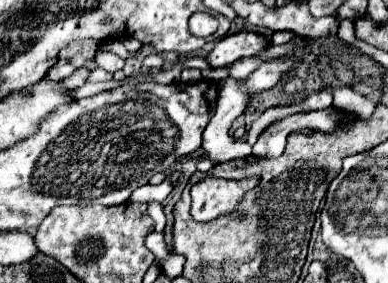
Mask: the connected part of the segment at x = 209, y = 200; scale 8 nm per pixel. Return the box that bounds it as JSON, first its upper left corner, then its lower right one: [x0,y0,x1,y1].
[191,177,259,222]

